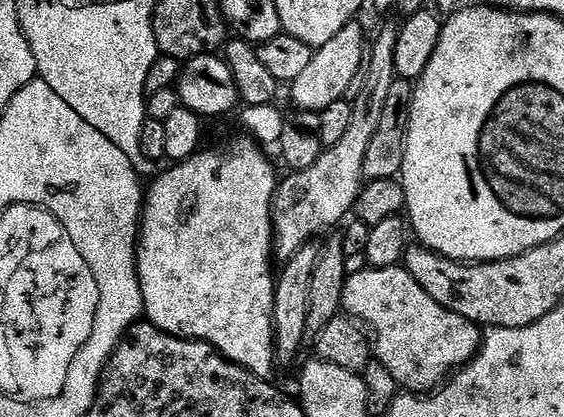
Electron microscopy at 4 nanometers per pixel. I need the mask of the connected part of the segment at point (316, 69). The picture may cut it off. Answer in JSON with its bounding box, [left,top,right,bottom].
[291,21,367,113]

